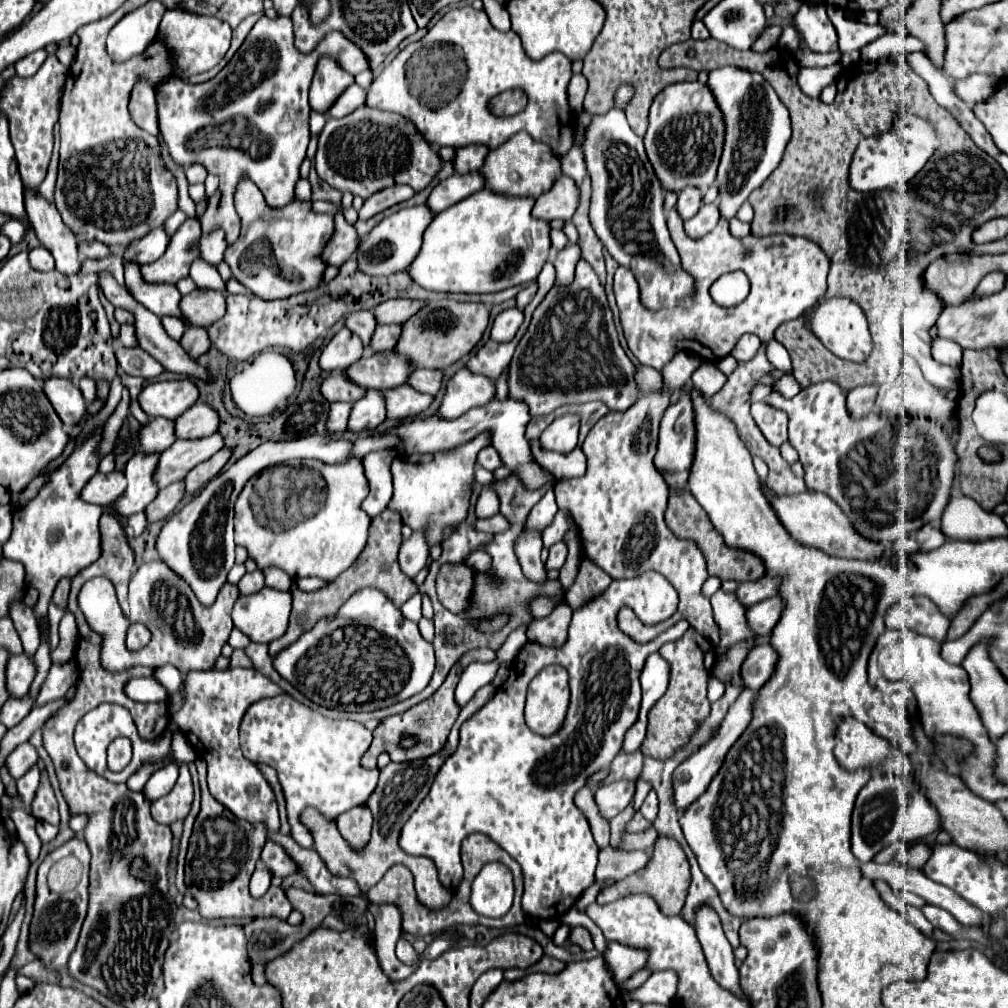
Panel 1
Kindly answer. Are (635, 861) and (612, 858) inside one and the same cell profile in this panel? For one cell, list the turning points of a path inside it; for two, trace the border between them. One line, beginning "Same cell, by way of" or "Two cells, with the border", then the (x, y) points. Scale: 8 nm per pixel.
Same cell, by way of (623, 858)

